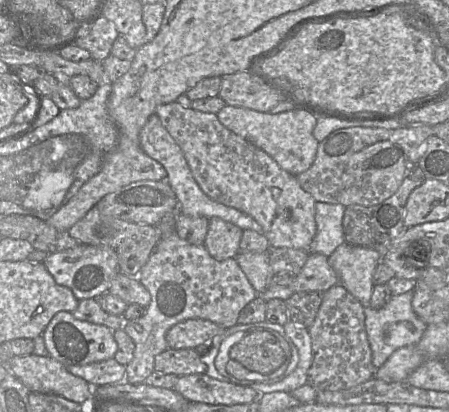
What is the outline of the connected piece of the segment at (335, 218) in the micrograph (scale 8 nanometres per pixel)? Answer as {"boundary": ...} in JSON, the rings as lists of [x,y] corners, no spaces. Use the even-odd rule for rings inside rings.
{"boundary":[[[315,203],[317,231],[309,247],[311,253],[329,257],[346,242],[342,226],[345,209],[342,204]]]}

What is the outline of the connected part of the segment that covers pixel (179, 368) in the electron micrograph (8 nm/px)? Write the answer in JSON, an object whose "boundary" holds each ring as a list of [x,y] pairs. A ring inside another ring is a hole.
{"boundary":[[[168,348],[154,360],[154,371],[177,376],[206,373],[207,368],[208,366],[202,362],[201,354],[192,348]]]}

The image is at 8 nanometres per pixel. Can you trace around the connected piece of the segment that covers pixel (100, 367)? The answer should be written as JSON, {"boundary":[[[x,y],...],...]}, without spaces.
{"boundary":[[[114,358],[86,365],[70,365],[67,370],[74,376],[83,378],[93,388],[123,382],[126,377],[126,366]]]}

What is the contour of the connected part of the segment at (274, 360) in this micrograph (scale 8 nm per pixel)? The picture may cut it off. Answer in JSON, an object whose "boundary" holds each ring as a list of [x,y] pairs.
{"boundary":[[[268,330],[247,333],[231,348],[229,356],[248,370],[265,375],[276,371],[286,360],[280,340]]]}

